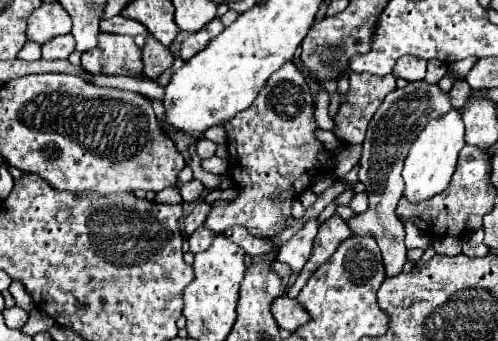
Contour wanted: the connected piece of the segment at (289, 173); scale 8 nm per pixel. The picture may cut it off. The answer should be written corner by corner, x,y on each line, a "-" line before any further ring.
294,63
282,65
254,99
250,109
238,113
226,125
230,137
228,161
230,175
240,193
228,207
212,207
208,225
212,231
224,231
232,225
246,227
254,237
272,239
280,235
292,217
292,201
298,199
310,185
310,179
322,171
318,153
324,145
316,139
314,99
304,77

